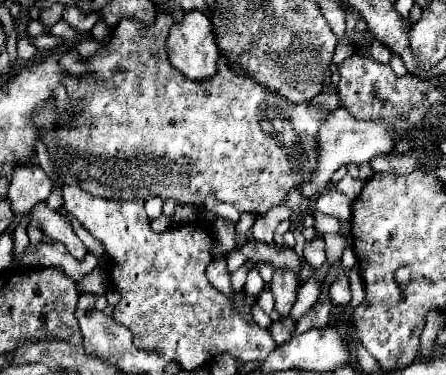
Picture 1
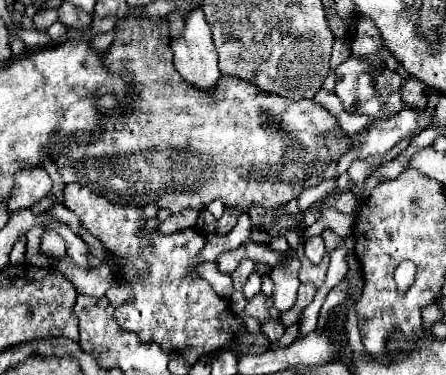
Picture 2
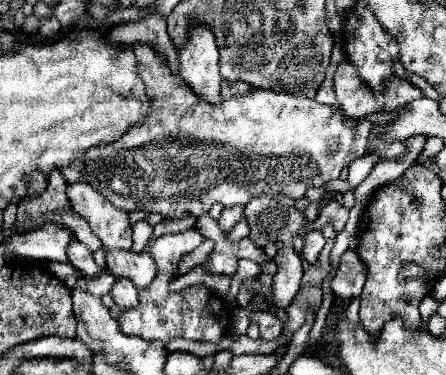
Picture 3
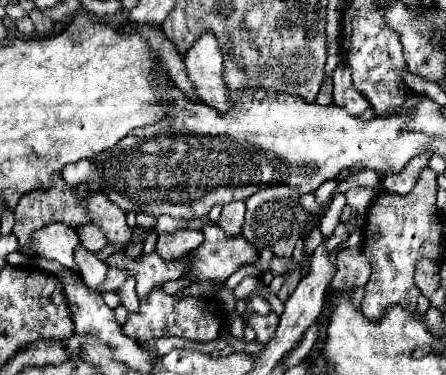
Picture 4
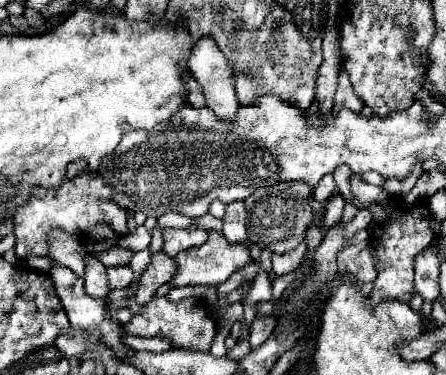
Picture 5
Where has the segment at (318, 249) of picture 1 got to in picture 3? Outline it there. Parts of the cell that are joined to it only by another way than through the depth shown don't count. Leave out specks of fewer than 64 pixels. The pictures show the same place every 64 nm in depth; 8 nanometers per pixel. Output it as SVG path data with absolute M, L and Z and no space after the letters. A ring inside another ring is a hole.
M318 230L308 232L308 234L304 236L304 250L302 250L302 258L306 258L310 264L314 264L314 262L318 260L318 254L320 254L320 250L322 250L324 242L326 242L326 240L324 240L322 232L318 232Z

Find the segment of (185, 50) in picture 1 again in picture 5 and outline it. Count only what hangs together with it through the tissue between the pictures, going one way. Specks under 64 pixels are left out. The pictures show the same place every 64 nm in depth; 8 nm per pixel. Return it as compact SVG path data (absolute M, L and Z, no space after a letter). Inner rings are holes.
M202 38L196 42L188 68L206 96L206 106L214 110L220 120L234 120L240 108L234 90L236 76L212 38Z

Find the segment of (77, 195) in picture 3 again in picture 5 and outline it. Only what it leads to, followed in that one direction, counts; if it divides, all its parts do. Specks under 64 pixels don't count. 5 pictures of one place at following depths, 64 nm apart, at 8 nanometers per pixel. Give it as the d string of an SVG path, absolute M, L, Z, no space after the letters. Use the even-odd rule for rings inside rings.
M104 202L104 204L100 204L100 206L104 208L108 226L110 226L116 234L124 236L124 234L126 234L126 212L124 212L118 204L114 204L114 202Z

